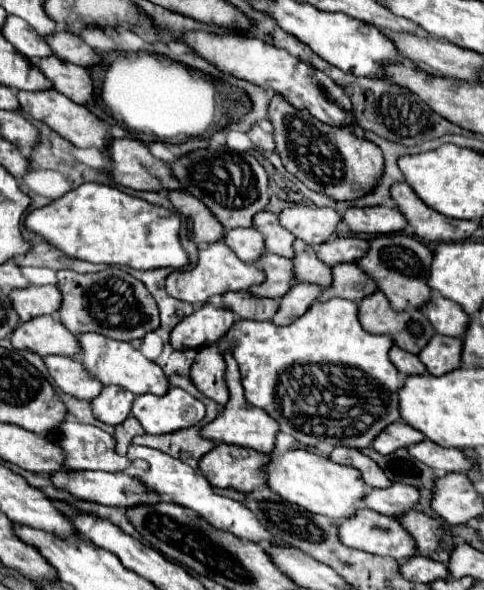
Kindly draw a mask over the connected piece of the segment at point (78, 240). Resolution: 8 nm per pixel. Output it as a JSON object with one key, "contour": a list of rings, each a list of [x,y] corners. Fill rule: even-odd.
{"contour":[[[81,184],[51,204],[25,216],[25,228],[41,236],[47,244],[69,258],[119,264],[137,270],[149,268],[183,268],[189,258],[179,244],[181,220],[161,206],[153,206],[137,196],[129,196],[109,184]]]}

